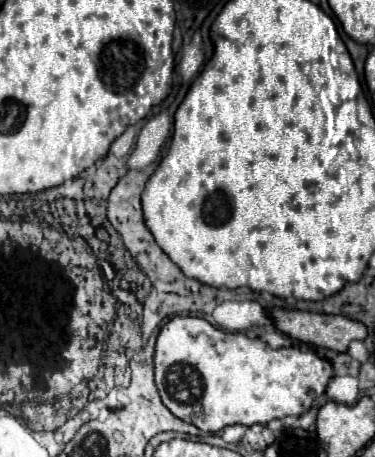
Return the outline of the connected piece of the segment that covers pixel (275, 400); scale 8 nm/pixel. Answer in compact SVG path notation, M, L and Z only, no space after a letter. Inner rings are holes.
M174 316L172 320L168 320L162 328L160 328L160 334L158 334L158 340L156 340L156 350L154 350L154 380L156 380L156 386L158 386L158 392L160 392L160 398L164 402L164 406L174 414L178 416L180 420L188 422L188 424L194 424L196 428L204 430L204 432L218 432L230 424L244 424L244 426L252 426L252 424L268 424L270 420L274 418L284 418L284 416L300 416L304 414L312 400L322 394L326 390L326 384L328 380L334 376L332 372L332 364L324 358L320 358L318 354L312 354L312 352L302 352L298 346L290 346L286 348L270 348L266 342L262 342L260 338L248 338L246 334L242 332L224 332L224 330L218 330L214 328L208 320L204 318L196 318L196 316Z

